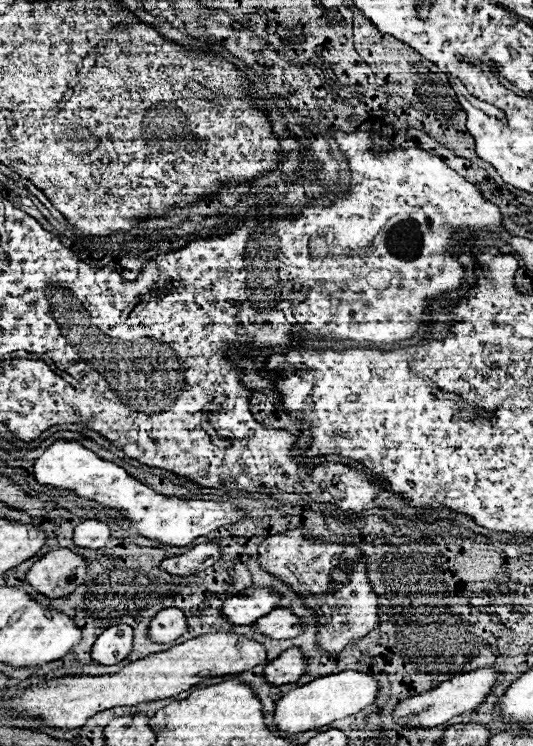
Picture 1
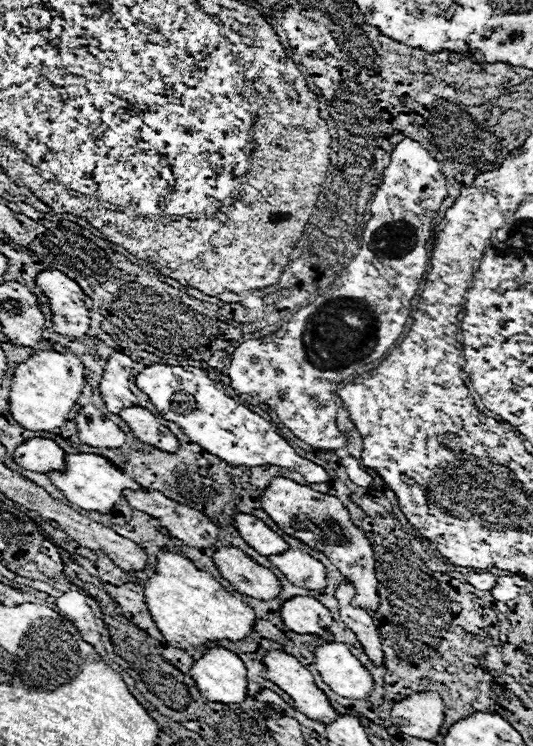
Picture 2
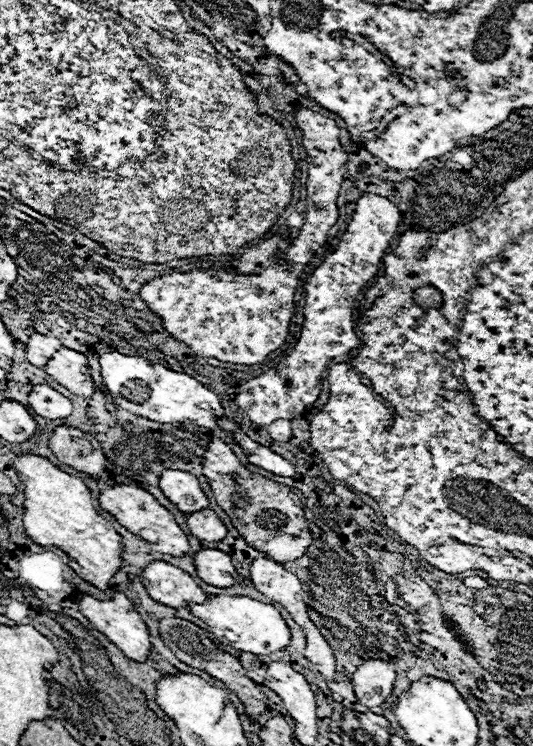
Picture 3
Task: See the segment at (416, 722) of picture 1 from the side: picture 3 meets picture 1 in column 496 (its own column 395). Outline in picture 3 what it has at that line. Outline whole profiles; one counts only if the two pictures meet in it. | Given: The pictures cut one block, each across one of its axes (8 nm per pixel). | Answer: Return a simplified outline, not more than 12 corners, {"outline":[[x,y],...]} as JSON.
{"outline":[[366,660],[352,674],[360,704],[374,708],[392,694],[394,664]]}

